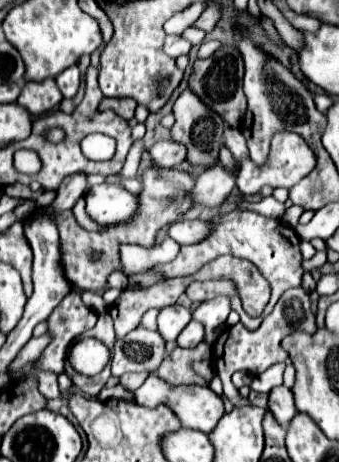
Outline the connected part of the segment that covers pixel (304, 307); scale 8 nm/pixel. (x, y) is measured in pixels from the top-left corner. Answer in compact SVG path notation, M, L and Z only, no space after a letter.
M301 287L285 291L281 295L281 299L277 301L273 313L269 313L263 319L263 323L257 331L237 331L237 325L235 325L235 327L227 327L219 335L219 339L215 343L217 351L221 351L221 365L217 365L217 375L223 381L229 381L235 371L245 371L249 375L259 375L259 373L267 371L271 365L285 361L287 353L281 347L281 339L285 335L293 333L295 329L303 329L307 333L315 333L315 329L317 329L315 315L313 315L311 303L309 303L309 295Z

